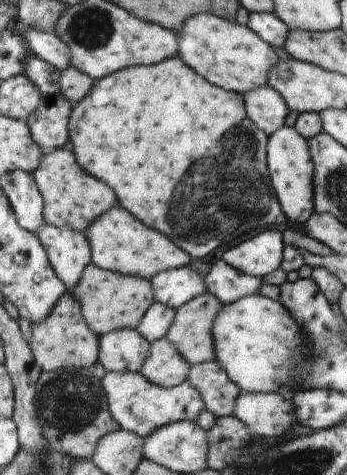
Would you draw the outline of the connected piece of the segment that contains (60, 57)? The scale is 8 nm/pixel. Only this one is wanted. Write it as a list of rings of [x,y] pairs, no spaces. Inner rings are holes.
[[[21,23],[19,27],[29,47],[37,56],[54,64],[58,71],[64,71],[71,64],[69,47],[57,36],[57,33],[25,28]]]

